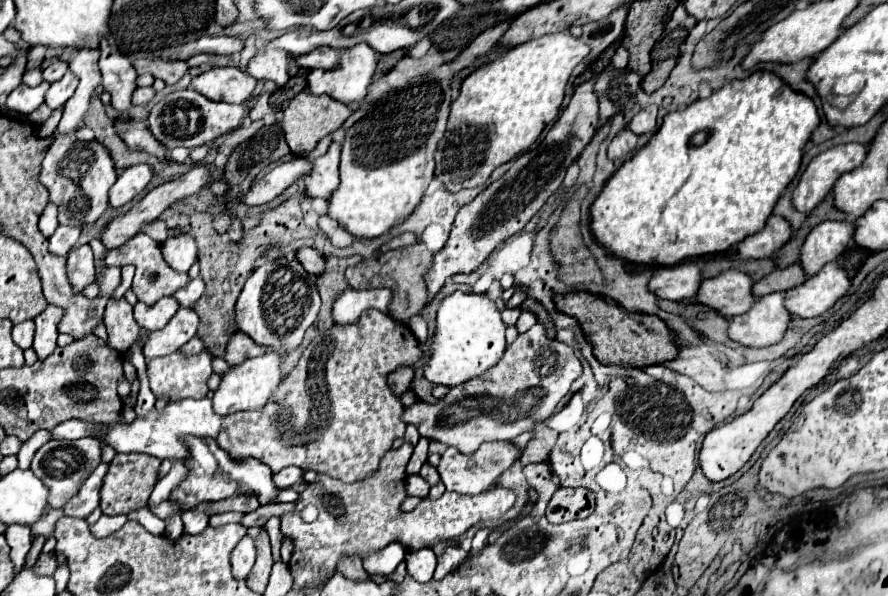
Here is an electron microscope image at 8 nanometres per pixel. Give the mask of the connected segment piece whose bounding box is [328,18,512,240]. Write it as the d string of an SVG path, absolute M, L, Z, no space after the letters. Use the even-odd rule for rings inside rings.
M512 18L484 30L454 62L432 70L424 82L402 88L402 98L384 96L366 118L348 128L340 162L340 186L328 202L330 218L352 236L370 240L386 234L392 226L414 212L434 178L434 154L446 132L446 120L450 114L452 76L488 54L510 28L510 22Z

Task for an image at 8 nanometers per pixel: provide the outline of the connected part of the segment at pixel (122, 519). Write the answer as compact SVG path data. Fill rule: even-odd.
M102 516L96 524L90 526L90 530L96 538L106 538L108 534L118 532L126 522L128 522L126 516Z

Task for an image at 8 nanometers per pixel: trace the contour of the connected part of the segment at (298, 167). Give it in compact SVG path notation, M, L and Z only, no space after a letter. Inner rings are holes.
M294 156L290 162L278 164L270 174L266 174L260 182L256 182L248 190L248 194L242 198L242 202L248 206L266 204L274 200L276 196L280 196L288 186L308 176L310 172L312 172L312 162L302 156Z

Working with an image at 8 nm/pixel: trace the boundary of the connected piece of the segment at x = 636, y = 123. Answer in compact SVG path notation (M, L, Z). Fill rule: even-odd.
M648 106L644 110L640 110L632 122L628 124L628 128L634 132L634 134L646 134L646 132L652 132L656 128L656 114L658 114L658 106Z

